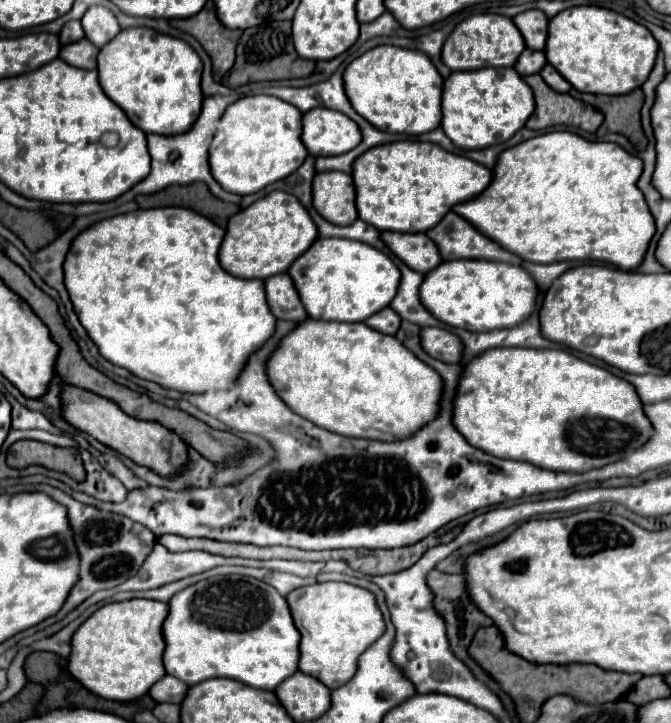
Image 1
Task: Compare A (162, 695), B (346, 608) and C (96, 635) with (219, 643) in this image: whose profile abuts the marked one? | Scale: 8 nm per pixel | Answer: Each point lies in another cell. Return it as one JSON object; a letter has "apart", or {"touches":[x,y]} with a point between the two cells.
{"A":{"touches":[179,679]},"B":{"touches":[297,629]},"C":{"touches":[164,639]}}

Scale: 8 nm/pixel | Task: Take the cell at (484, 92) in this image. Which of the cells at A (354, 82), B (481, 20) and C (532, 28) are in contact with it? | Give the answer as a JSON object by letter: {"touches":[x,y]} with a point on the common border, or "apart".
{"A":{"touches":[440,103]},"B":{"touches":[482,67]},"C":"apart"}

